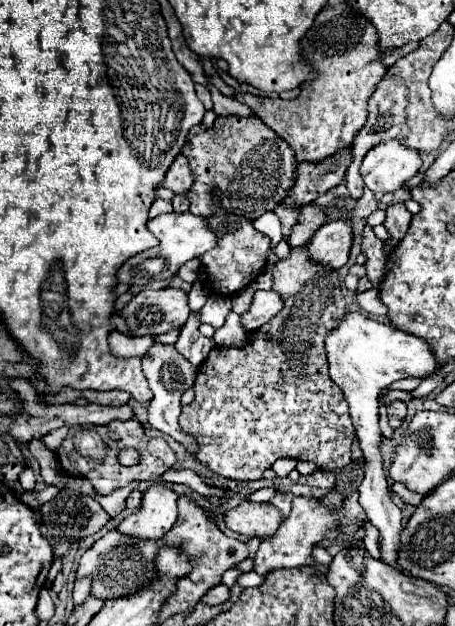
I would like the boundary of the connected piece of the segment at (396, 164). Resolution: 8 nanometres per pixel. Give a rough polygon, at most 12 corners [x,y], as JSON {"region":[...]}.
{"region":[[400,141],[372,147],[360,167],[374,193],[400,189],[422,169]]}

